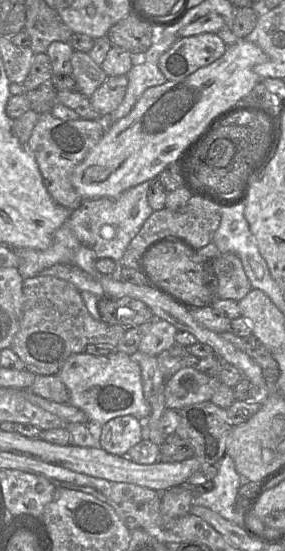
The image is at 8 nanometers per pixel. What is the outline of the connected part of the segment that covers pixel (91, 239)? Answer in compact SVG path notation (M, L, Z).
M146 181L115 197L85 200L71 212L68 219L69 227L82 244L93 248L98 259L110 258L118 262L153 213L147 198L149 187L150 181Z

